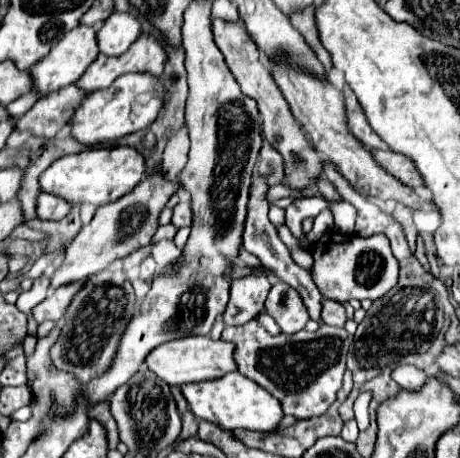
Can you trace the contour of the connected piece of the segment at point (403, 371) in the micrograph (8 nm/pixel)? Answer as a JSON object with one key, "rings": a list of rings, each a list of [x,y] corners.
{"rings":[[[399,365],[395,371],[393,371],[393,375],[391,375],[403,389],[407,389],[407,391],[417,391],[423,383],[427,383],[427,373],[425,371],[421,371],[421,369],[417,369],[417,367],[413,367],[413,365]]]}

